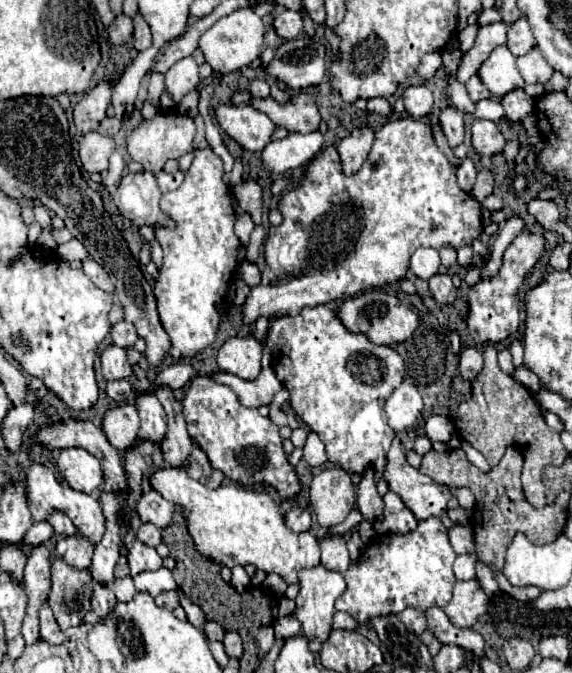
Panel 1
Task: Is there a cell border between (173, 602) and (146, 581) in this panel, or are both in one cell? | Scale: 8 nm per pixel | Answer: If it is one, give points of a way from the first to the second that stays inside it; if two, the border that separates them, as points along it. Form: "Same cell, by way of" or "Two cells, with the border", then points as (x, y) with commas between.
Two cells, with the border (154, 597), (157, 597), (159, 594), (161, 594), (161, 592), (178, 590)

